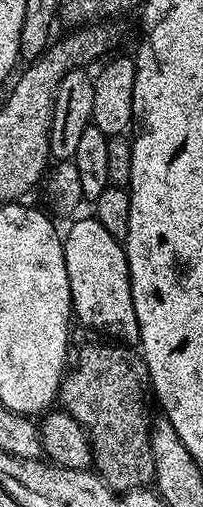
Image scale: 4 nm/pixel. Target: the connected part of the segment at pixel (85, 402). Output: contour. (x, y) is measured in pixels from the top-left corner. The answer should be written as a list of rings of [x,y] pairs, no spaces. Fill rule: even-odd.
[[[101,343],[105,345],[85,345],[82,347],[81,350],[77,353],[77,362],[72,362],[71,368],[66,372],[65,376],[61,379],[61,391],[59,394],[59,405],[64,412],[69,413],[71,416],[77,420],[78,423],[85,428],[85,432],[89,434],[89,445],[93,449],[93,459],[95,462],[95,472],[97,476],[102,477],[110,487],[115,491],[128,491],[130,489],[144,489],[146,487],[152,486],[154,484],[153,480],[153,472],[155,471],[155,459],[153,458],[153,452],[151,451],[151,416],[149,417],[149,401],[151,405],[151,397],[150,394],[147,392],[147,386],[149,385],[149,368],[145,366],[145,359],[141,356],[140,352],[136,348],[133,347],[126,347],[124,344],[121,343]]]

